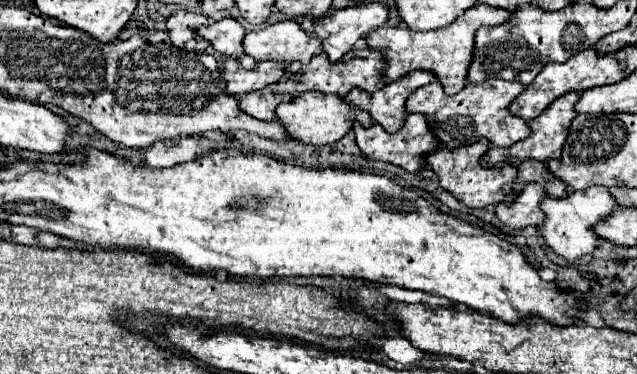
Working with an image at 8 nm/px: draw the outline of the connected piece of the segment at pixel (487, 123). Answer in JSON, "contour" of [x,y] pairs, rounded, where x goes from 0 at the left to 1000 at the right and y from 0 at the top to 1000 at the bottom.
{"contour":[[[779,209],[754,225],[732,225],[716,257],[703,257],[688,219],[678,219],[644,251],[637,267],[637,299],[666,305],[678,358],[703,401],[750,380],[754,369],[763,369],[772,390],[794,396],[813,374],[829,369],[829,326],[804,310],[797,294],[801,273],[819,246],[823,230],[816,219],[794,219]]]}

